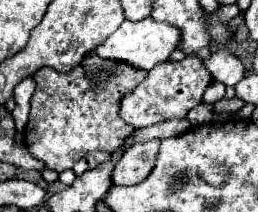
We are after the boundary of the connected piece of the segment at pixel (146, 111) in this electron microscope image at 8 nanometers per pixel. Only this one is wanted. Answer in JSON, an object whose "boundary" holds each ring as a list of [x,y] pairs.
{"boundary":[[[186,56],[180,62],[166,60],[158,66],[154,66],[148,72],[146,80],[140,82],[134,88],[134,92],[130,92],[126,98],[122,98],[120,118],[134,128],[152,126],[152,124],[166,122],[172,118],[186,118],[188,112],[202,102],[202,94],[204,94],[206,86],[210,86],[210,82],[212,82],[212,74],[206,70],[202,60],[198,60],[196,56]]]}

